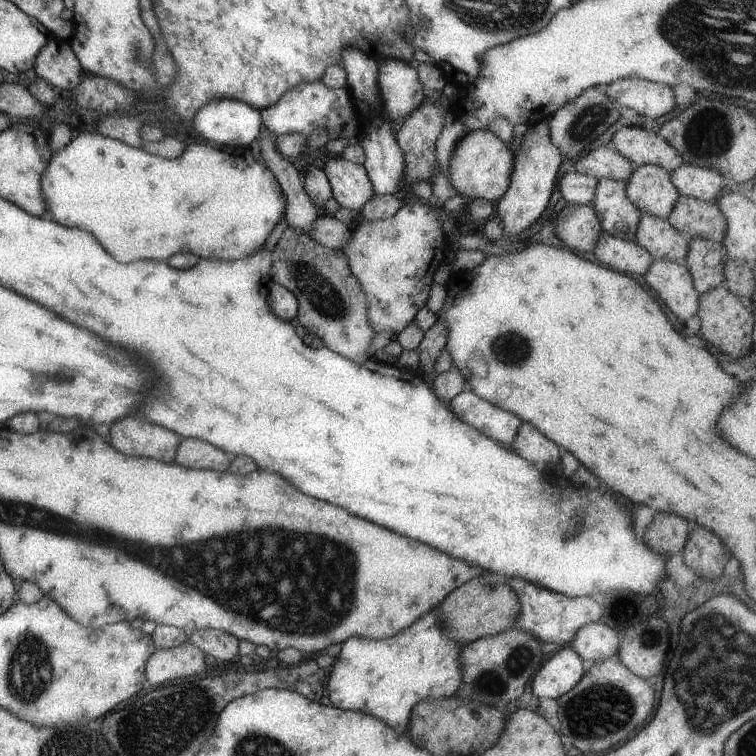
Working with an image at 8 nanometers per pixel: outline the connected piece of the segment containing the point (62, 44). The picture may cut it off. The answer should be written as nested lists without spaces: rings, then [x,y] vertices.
[[[49,38],[35,55],[34,73],[56,91],[69,91],[80,83],[82,68],[67,40]]]

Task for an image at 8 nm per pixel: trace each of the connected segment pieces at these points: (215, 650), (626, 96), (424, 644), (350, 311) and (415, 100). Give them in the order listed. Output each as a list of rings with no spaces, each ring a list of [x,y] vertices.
[[[197,629],[190,634],[189,641],[217,662],[231,660],[237,654],[238,638],[217,629]]]
[[[637,77],[614,80],[603,90],[618,105],[631,108],[636,114],[647,118],[659,118],[676,106],[670,86]]]
[[[436,608],[415,619],[401,632],[381,640],[351,636],[327,671],[327,698],[346,711],[359,711],[379,718],[394,731],[405,733],[409,713],[420,701],[453,696],[460,681],[456,658],[461,647],[443,634]]]
[[[287,227],[271,251],[269,276],[272,284],[284,286],[297,299],[295,323],[315,334],[329,350],[354,363],[372,363],[364,352],[374,336],[366,319],[366,294],[351,274],[348,260],[341,249],[330,249],[315,242],[305,233],[293,234]]]
[[[383,59],[377,66],[376,79],[384,111],[397,125],[423,100],[416,68],[397,59]]]

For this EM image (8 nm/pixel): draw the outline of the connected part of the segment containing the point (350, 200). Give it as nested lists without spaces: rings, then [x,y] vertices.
[[[341,156],[331,157],[322,168],[329,181],[332,197],[342,207],[360,210],[372,194],[372,184],[364,166]]]

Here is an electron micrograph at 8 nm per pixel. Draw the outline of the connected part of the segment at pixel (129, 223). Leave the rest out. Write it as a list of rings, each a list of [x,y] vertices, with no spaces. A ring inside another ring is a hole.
[[[97,133],[77,134],[75,138],[53,152],[50,159],[45,165],[44,172],[40,178],[40,191],[45,203],[45,214],[51,214],[51,220],[63,226],[73,226],[79,230],[85,230],[89,234],[93,234],[97,238],[97,242],[103,246],[103,250],[107,250],[107,254],[111,254],[111,258],[115,258],[117,262],[131,262],[131,260],[165,260],[167,256],[175,254],[175,252],[191,252],[197,258],[221,258],[221,260],[235,260],[245,258],[259,247],[263,247],[265,239],[271,232],[273,226],[277,223],[281,214],[284,215],[284,196],[280,190],[280,186],[274,177],[274,174],[265,168],[262,164],[257,164],[253,154],[249,151],[249,146],[209,146],[209,144],[201,144],[195,142],[187,145],[185,150],[179,155],[177,160],[163,160],[163,158],[153,156],[145,152],[141,147],[130,147],[124,142],[104,137]]]

